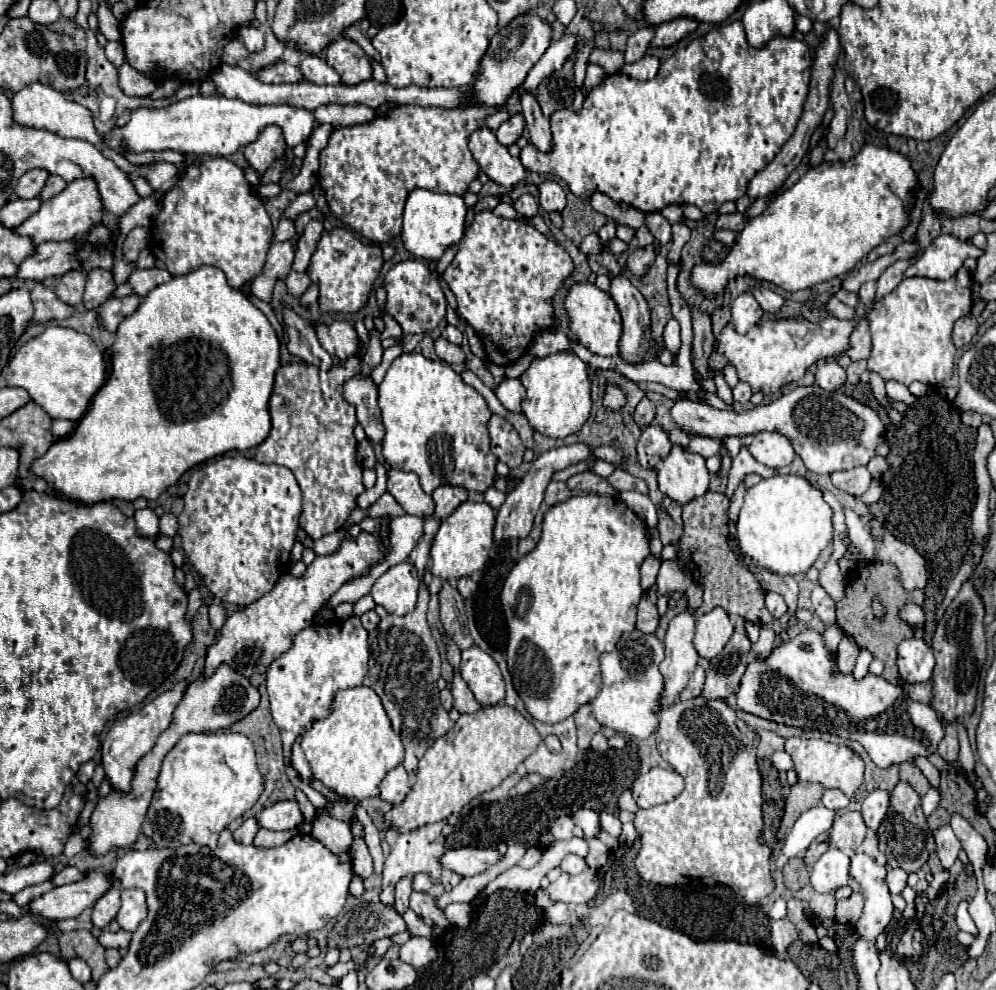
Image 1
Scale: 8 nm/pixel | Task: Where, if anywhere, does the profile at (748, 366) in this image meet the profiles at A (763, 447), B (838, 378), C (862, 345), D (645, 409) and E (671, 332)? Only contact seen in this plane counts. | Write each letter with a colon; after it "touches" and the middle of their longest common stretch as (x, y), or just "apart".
A: apart
B: touches (823, 359)
C: touches (847, 343)
D: apart
E: apart

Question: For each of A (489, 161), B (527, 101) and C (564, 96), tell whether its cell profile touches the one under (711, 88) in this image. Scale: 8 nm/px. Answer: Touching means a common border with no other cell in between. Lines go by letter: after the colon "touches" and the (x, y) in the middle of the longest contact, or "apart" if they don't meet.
A: touches (522, 164)
B: touches (551, 139)
C: touches (559, 110)

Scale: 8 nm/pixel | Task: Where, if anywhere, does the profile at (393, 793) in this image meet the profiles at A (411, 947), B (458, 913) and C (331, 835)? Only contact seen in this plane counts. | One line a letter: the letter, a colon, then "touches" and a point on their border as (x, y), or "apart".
A: apart
B: apart
C: apart

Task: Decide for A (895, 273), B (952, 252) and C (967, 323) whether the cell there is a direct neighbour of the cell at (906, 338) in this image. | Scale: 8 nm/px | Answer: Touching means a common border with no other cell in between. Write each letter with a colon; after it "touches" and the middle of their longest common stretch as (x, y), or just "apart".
A: touches (888, 292)
B: touches (935, 278)
C: touches (952, 329)

